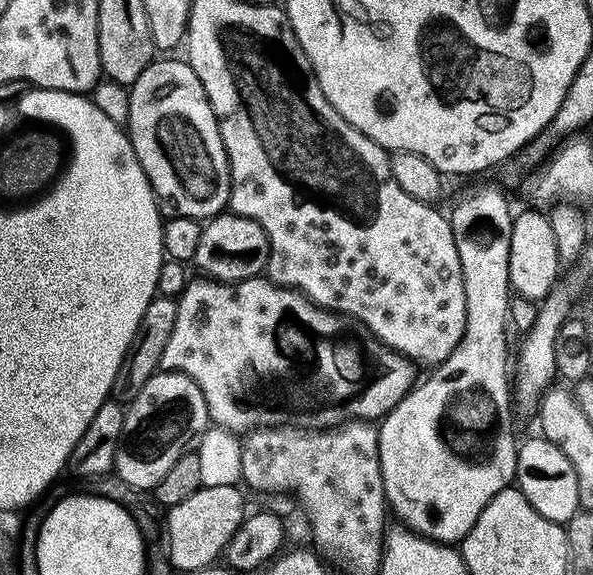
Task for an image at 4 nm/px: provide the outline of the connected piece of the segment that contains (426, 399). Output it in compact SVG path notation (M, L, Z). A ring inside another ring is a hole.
M475 185L455 205L455 210L449 213L453 239L457 243L457 255L461 255L461 275L465 283L465 307L467 311L467 323L461 337L461 343L453 347L453 351L444 361L430 370L431 377L418 382L414 389L393 407L387 416L378 422L379 445L380 445L380 467L381 477L384 479L384 493L387 496L387 504L392 514L400 517L402 524L410 529L412 533L420 537L428 537L430 541L438 541L441 545L454 546L462 543L465 535L473 531L473 523L481 519L481 511L502 489L508 488L515 480L515 468L517 467L517 440L515 433L511 430L511 413L513 414L513 385L509 380L509 357L507 361L507 329L509 330L509 314L511 312L511 299L513 290L509 279L509 239L513 231L513 209L507 206L507 197L495 185Z

